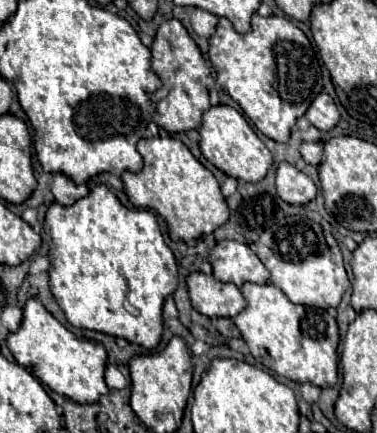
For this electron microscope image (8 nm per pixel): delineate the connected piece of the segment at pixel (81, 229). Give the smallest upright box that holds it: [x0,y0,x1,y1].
[44,184,178,350]

